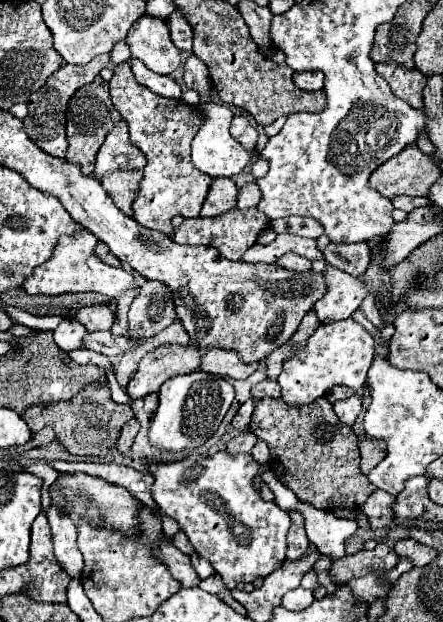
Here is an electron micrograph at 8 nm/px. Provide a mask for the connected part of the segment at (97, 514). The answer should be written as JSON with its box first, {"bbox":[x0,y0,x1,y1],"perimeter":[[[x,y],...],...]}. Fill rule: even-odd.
{"bbox":[48,472,142,542],"perimeter":[[[60,472],[56,482],[48,488],[48,492],[50,492],[50,504],[60,506],[62,512],[72,516],[74,520],[84,518],[88,524],[96,528],[114,530],[122,534],[122,538],[132,542],[138,542],[142,538],[142,530],[138,528],[142,502],[130,496],[128,490],[122,486],[110,484],[98,476],[90,476],[84,472]]]}

